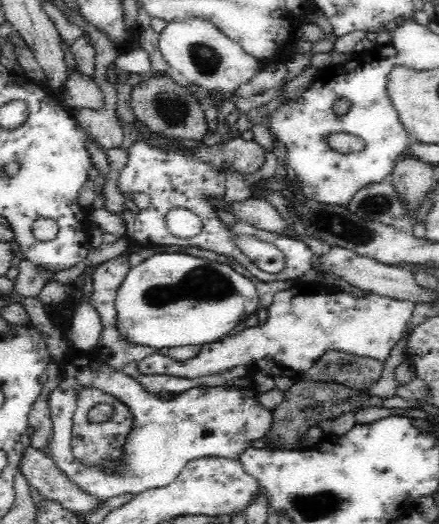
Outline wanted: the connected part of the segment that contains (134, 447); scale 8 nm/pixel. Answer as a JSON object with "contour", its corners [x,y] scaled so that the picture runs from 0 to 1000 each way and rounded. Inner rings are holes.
{"contour":[[[155,674],[148,679],[148,685],[137,695],[139,697],[139,712],[141,712],[141,723],[134,737],[121,744],[121,748],[114,750],[112,761],[109,761],[109,773],[112,773],[112,784],[114,784],[114,798],[116,798],[116,832],[112,832],[112,840],[107,840],[107,845],[103,851],[98,851],[98,859],[105,865],[107,870],[116,872],[121,880],[125,880],[125,885],[130,887],[130,893],[137,893],[139,899],[153,906],[153,914],[162,918],[162,922],[175,924],[175,929],[185,931],[185,937],[194,937],[194,941],[203,941],[203,945],[216,948],[221,952],[221,960],[232,962],[239,956],[244,956],[248,950],[257,950],[257,947],[276,947],[276,943],[317,943],[319,939],[330,939],[337,935],[344,935],[349,931],[367,931],[376,927],[385,927],[403,912],[403,905],[417,897],[417,891],[433,880],[433,876],[449,876],[449,874],[462,874],[467,870],[481,870],[492,874],[522,874],[526,878],[531,876],[544,876],[544,870],[549,868],[549,863],[556,863],[565,851],[563,844],[572,844],[572,840],[581,838],[595,838],[595,832],[604,830],[604,824],[613,823],[613,817],[617,817],[617,803],[620,803],[620,786],[608,781],[599,781],[599,777],[590,775],[585,769],[585,744],[576,742],[572,739],[535,739],[531,735],[528,739],[517,737],[494,737],[494,739],[476,739],[472,735],[449,735],[440,740],[433,740],[431,744],[424,744],[419,750],[399,754],[392,761],[385,763],[371,763],[364,761],[362,752],[353,754],[344,748],[335,748],[319,729],[312,729],[312,725],[294,719],[294,716],[287,716],[285,712],[267,710],[253,697],[246,693],[223,693],[205,677],[171,677]],[[189,729],[207,729],[205,737],[212,740],[221,740],[223,746],[230,748],[244,748],[244,752],[253,752],[257,758],[267,758],[267,763],[276,763],[276,769],[289,773],[294,781],[301,782],[303,790],[303,817],[298,817],[298,824],[294,824],[294,832],[287,832],[280,855],[276,855],[276,866],[271,868],[271,885],[262,889],[262,897],[257,901],[232,901],[221,889],[205,887],[205,889],[175,889],[175,893],[162,893],[162,874],[157,874],[157,868],[164,866],[164,863],[153,863],[153,782],[144,782],[144,733],[180,733],[187,735]]]}

